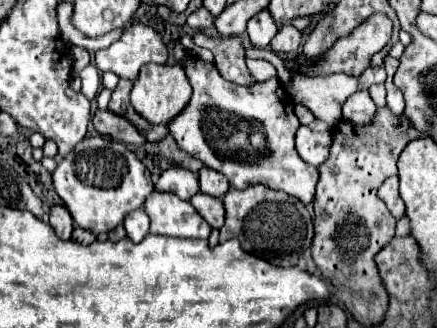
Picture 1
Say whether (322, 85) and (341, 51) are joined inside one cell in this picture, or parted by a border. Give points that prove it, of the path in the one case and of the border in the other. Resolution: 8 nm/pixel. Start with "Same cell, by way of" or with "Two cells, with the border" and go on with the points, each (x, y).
Two cells, with the border (299, 72), (309, 77), (330, 75), (331, 73), (344, 73), (358, 77), (362, 75), (366, 68), (371, 67)

